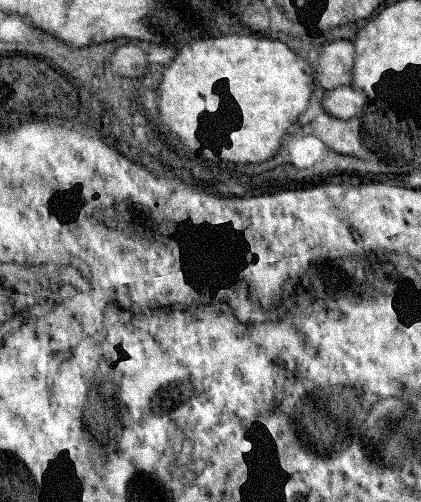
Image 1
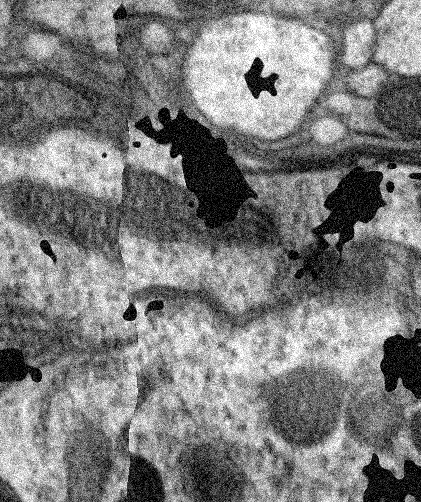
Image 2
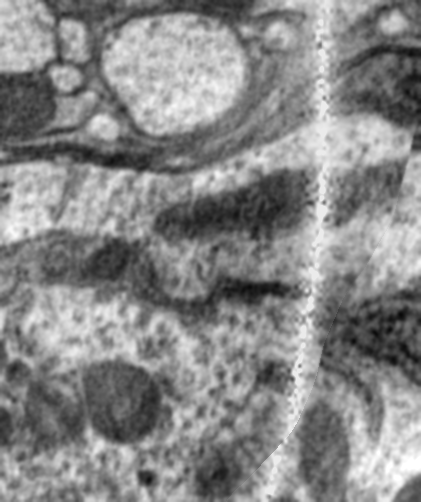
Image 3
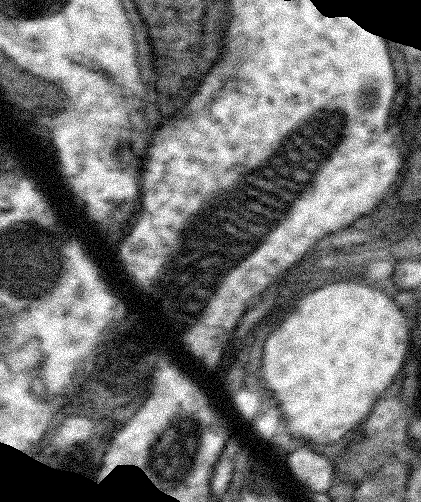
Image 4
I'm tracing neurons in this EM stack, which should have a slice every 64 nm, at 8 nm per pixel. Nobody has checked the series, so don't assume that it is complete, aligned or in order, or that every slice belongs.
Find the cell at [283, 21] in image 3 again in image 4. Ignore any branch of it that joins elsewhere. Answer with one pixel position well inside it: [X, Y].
[409, 275]

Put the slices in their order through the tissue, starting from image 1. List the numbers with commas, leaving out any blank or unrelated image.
1, 3, 2, 4

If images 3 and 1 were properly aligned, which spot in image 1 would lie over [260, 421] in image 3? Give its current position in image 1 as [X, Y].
[188, 442]

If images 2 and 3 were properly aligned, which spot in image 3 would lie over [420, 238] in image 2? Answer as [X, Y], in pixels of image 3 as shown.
[8, 236]

